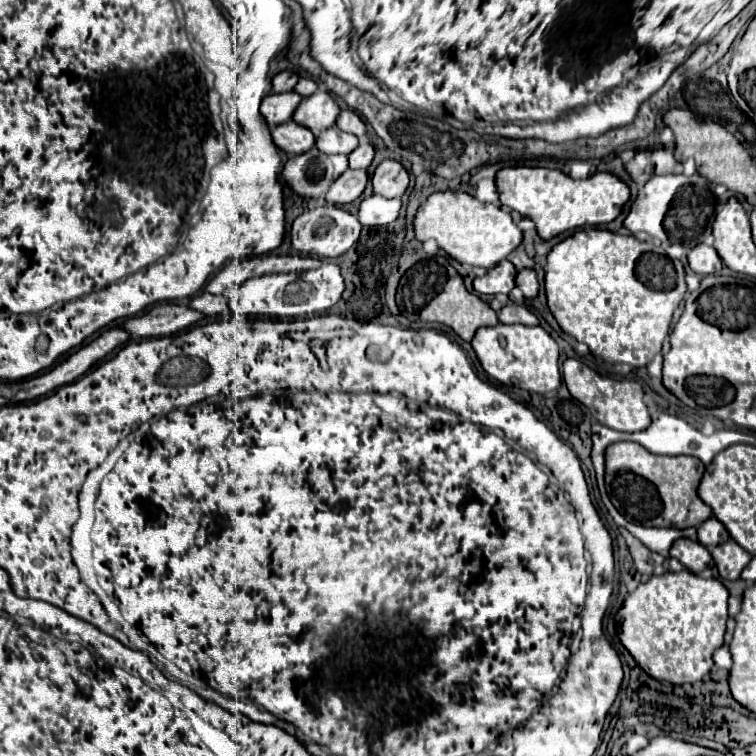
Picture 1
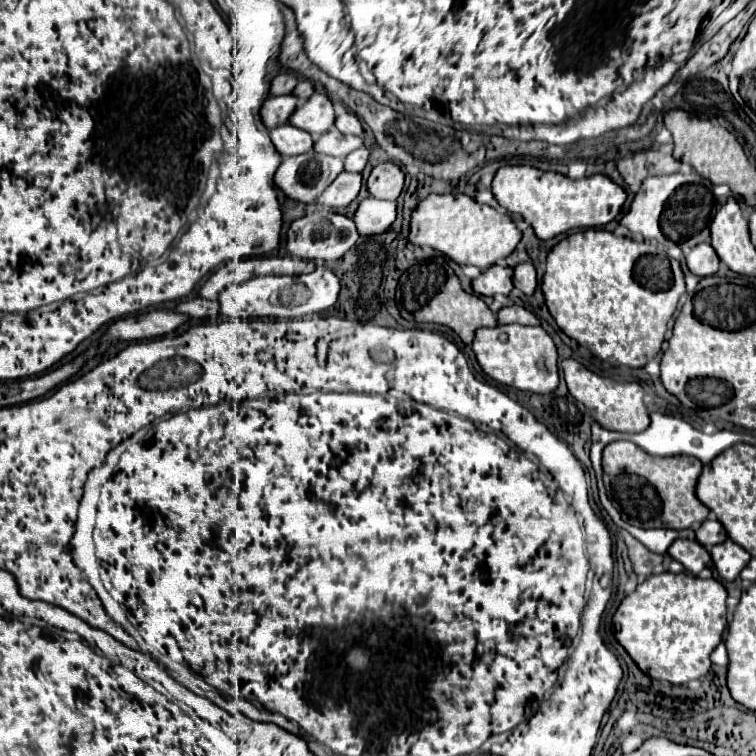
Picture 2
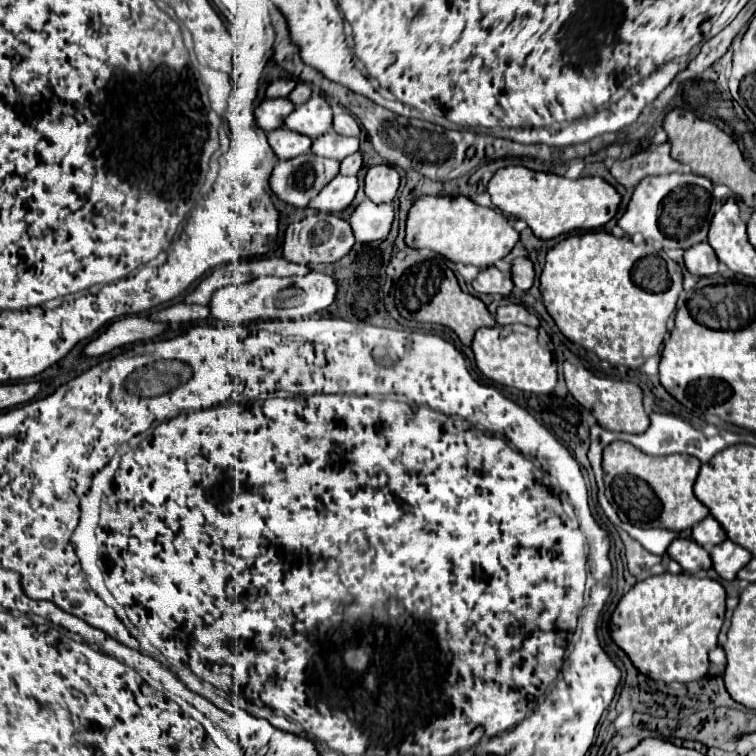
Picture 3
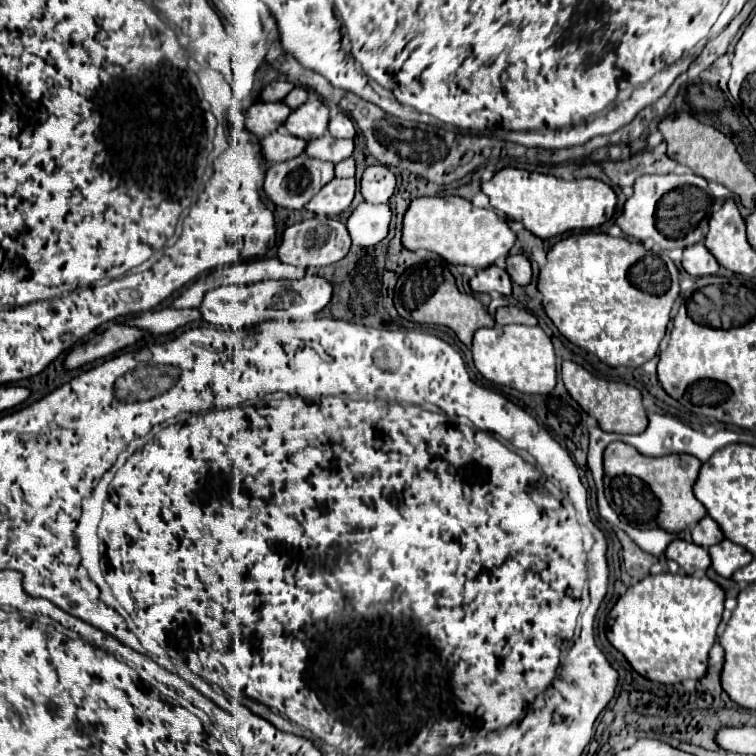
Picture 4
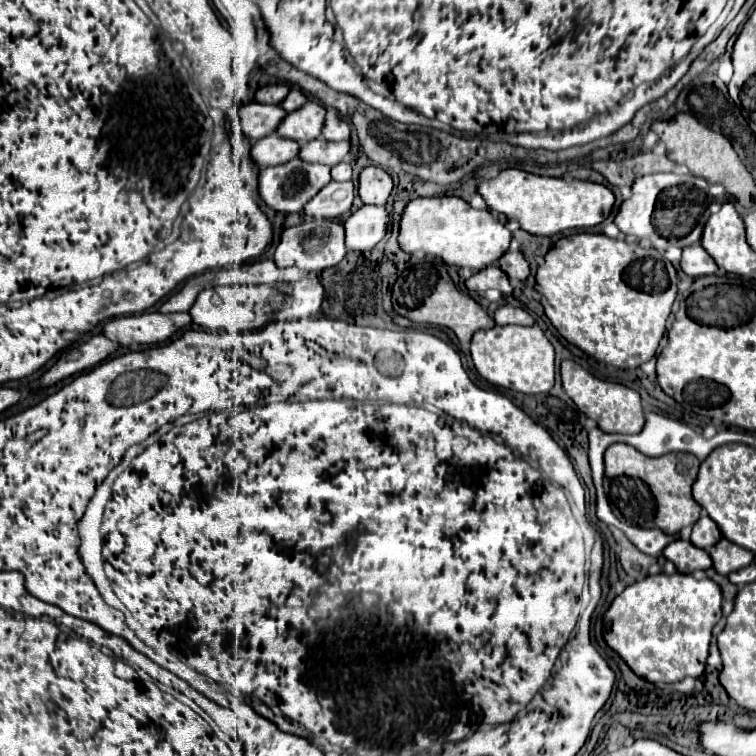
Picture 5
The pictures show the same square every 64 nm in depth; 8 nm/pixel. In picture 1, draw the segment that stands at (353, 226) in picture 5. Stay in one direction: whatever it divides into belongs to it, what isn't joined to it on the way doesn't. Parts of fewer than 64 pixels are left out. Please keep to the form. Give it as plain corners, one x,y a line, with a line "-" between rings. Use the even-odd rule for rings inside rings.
370,196
362,200
358,210
358,220
362,226
384,226
398,218
402,200
400,198
382,198
382,196

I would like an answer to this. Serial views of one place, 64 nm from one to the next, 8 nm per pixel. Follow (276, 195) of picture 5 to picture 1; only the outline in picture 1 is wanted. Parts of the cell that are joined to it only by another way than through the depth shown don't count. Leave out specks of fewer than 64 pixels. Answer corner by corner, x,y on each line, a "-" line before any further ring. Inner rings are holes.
312,148
304,154
292,156
284,170
282,180
286,180
292,190
300,196
318,198
326,194
330,184
348,170
348,156
344,154
322,154
318,148

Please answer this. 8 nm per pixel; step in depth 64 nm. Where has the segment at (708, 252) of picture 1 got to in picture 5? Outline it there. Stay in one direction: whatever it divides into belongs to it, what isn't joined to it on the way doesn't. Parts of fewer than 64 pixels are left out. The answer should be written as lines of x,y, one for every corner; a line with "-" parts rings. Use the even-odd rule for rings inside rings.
692,244
692,246
684,248
680,268
692,278
708,276
708,274
716,274
718,272
716,262
712,260
712,256
708,256
708,252
702,248
702,244

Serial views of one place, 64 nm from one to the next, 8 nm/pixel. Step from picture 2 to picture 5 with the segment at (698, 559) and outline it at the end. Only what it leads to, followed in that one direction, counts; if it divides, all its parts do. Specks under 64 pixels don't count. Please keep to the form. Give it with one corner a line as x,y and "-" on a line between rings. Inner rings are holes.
674,540
664,548
664,556
676,564
676,568
684,574
690,574
694,570
708,570
712,566
712,558
706,550
696,548
692,542
686,540

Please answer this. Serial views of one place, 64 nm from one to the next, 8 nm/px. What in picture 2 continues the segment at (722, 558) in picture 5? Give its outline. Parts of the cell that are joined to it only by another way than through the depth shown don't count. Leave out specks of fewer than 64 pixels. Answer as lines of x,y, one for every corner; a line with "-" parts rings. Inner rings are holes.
726,540
724,544
714,546
710,550
710,554
712,554
714,566
716,566
720,578
724,578
724,580
736,580
738,574
742,572
742,568
750,560
750,554
732,540

